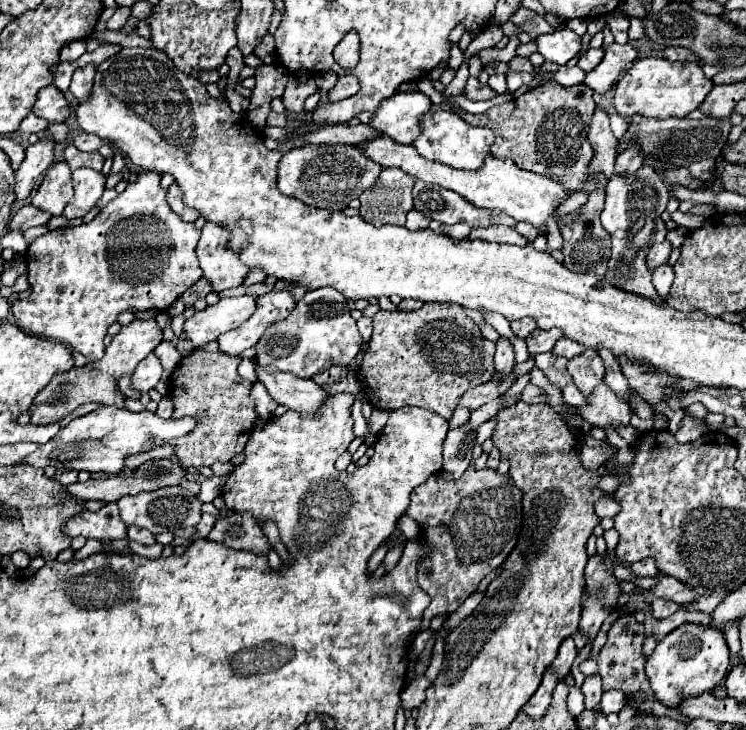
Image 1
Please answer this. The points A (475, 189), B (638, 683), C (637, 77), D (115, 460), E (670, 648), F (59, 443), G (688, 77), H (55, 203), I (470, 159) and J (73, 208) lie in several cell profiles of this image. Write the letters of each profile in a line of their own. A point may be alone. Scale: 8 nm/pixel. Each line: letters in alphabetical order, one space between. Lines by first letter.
A
B
C G
D F
E
H
I
J

